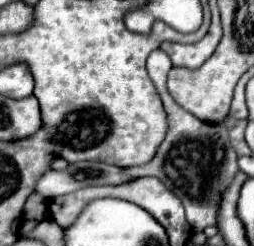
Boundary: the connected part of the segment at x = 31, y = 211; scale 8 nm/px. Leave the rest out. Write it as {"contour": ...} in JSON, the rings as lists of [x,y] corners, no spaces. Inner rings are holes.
{"contour":[[[31,193],[27,203],[25,203],[25,213],[23,217],[27,219],[33,219],[33,221],[41,221],[41,219],[47,219],[49,217],[49,203],[45,197],[37,195],[37,193]]]}

